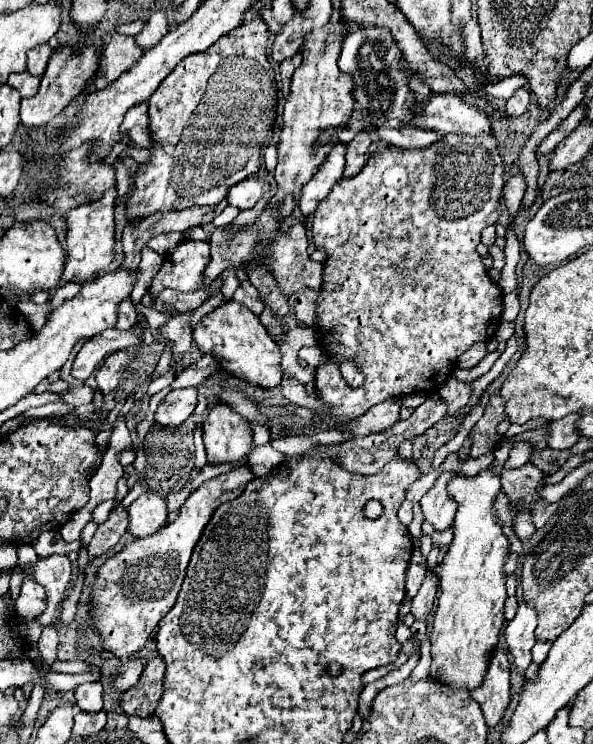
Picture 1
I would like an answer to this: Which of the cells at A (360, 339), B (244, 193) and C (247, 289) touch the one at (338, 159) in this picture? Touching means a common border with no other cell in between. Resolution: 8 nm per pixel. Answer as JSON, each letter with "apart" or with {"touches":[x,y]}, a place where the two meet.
{"A":{"touches":[327,195]},"B":"apart","C":"apart"}

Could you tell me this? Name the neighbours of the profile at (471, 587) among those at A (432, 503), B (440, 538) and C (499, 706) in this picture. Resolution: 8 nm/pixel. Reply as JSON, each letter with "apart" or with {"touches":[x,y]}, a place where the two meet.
{"A":{"touches":[452,499]},"B":{"touches":[452,535]},"C":{"touches":[485,670]}}

